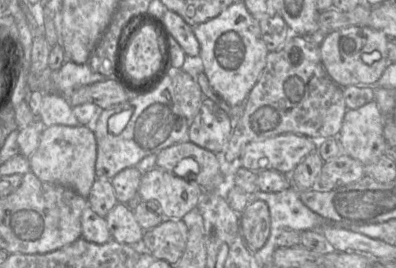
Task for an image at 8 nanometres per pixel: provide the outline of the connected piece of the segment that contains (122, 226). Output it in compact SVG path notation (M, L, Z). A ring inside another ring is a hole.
M118 202L105 217L112 239L119 243L140 246L145 230L137 222L127 204Z

